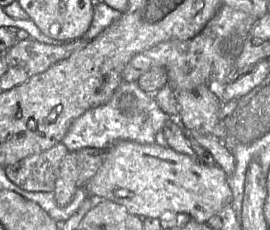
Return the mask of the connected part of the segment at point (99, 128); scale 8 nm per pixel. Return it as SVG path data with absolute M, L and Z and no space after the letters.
M122 82L112 98L101 106L87 110L75 119L62 139L69 152L83 148L106 150L118 141L133 141L140 144L154 144L168 147L161 130L171 117L161 110L154 95L144 92L138 82Z

